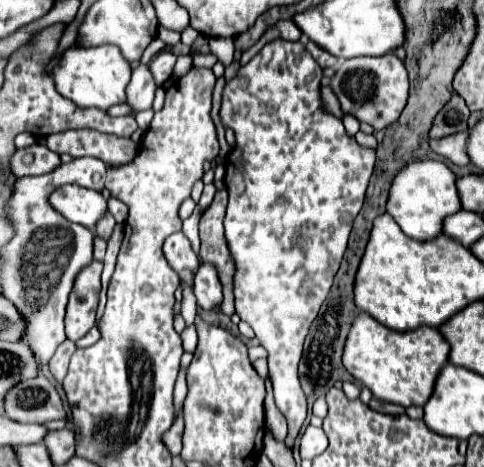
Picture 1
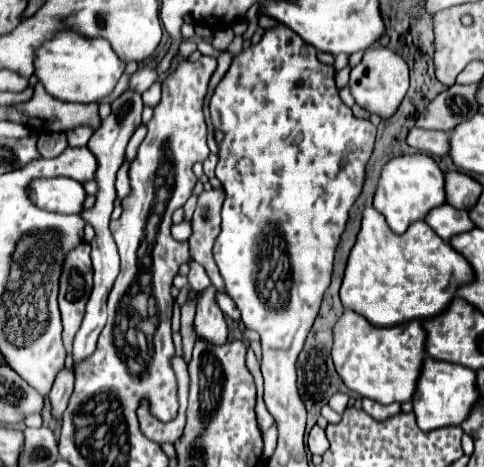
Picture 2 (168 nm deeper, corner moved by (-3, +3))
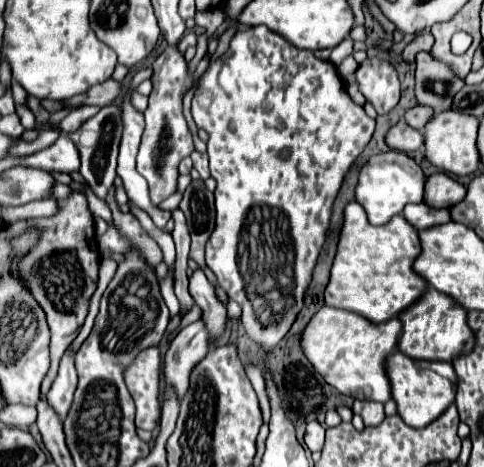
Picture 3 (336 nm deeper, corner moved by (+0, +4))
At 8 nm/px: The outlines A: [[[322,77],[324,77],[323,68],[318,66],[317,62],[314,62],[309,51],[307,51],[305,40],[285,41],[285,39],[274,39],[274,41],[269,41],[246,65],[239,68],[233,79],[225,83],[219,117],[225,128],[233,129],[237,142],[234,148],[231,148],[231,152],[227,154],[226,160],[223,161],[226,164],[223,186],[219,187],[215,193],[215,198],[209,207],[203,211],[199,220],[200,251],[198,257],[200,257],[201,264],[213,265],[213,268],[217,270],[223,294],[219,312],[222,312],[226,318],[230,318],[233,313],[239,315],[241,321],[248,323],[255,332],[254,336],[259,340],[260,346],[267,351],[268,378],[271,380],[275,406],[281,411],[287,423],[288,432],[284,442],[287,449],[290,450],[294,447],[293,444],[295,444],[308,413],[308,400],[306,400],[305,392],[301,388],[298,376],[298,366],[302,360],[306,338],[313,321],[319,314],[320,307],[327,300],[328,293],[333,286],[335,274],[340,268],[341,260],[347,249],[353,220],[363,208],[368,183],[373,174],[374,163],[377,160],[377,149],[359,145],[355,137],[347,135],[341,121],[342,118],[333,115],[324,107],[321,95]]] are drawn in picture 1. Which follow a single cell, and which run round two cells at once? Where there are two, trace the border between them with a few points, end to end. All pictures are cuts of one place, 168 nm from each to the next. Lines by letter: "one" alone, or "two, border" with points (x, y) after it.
A: two, border (223, 186), (228, 197), (222, 225), (226, 246), (234, 263), (232, 293), (235, 312)

